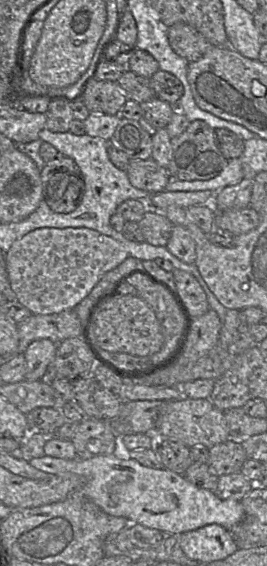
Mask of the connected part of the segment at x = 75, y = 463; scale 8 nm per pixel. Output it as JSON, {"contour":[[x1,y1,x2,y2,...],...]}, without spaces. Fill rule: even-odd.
{"contour":[[121,450,111,455,90,459,66,460,42,456,28,461,31,466,47,473,58,475,74,473,85,478,79,493,94,502,109,515,124,517,129,523,180,535,209,524,218,524,232,530,244,517,240,501,221,499,214,491,199,488,184,475,168,469,153,469,129,458]]}

